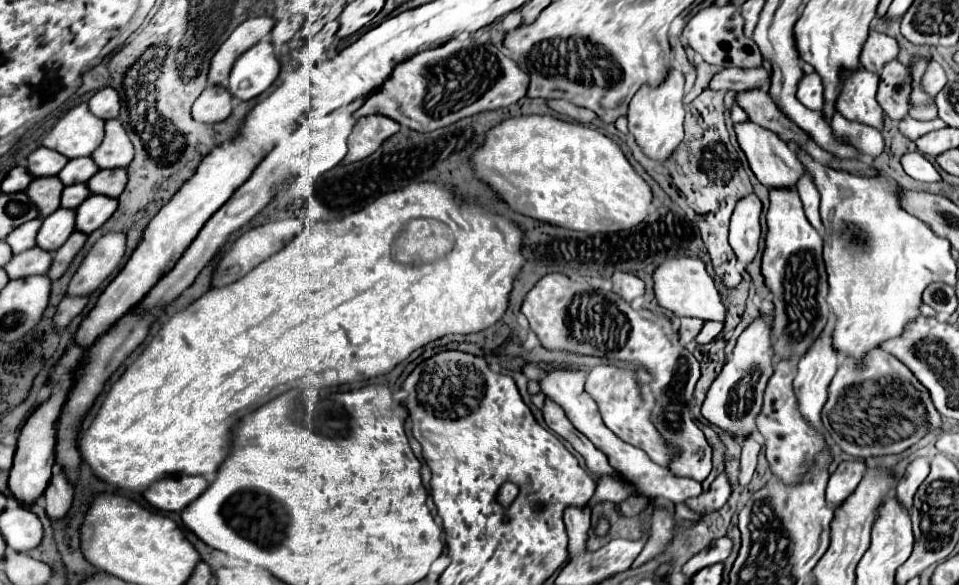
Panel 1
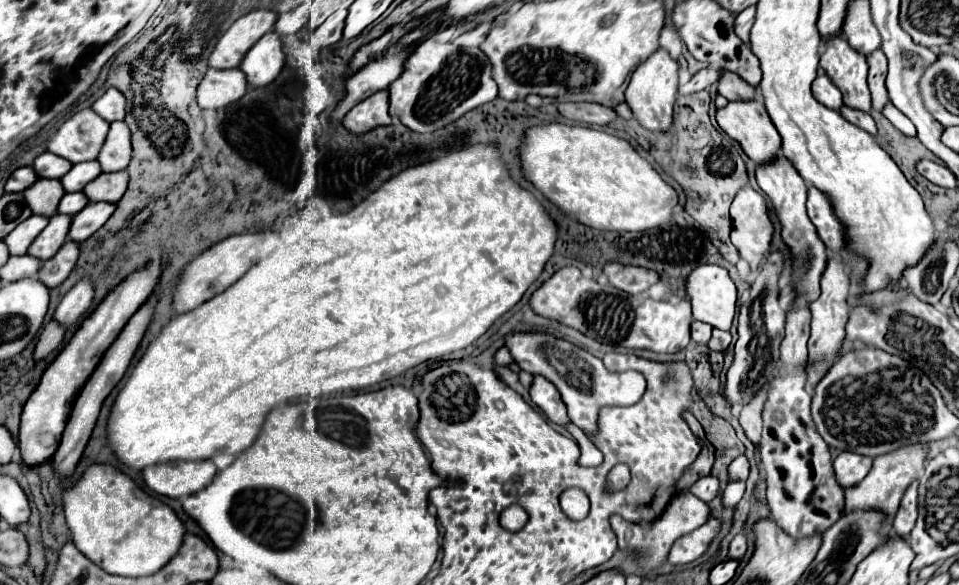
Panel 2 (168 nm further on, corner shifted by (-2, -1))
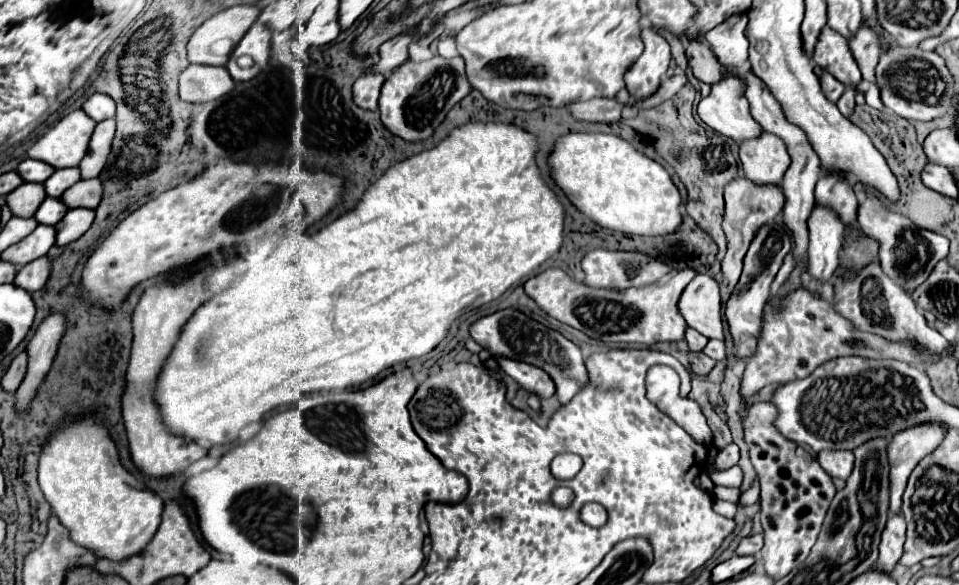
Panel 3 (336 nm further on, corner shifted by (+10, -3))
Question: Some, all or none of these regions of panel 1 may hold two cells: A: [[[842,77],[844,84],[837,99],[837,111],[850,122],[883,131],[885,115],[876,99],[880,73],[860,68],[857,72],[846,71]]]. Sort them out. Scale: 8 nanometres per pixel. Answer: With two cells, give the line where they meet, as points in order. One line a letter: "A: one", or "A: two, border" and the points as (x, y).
A: one

